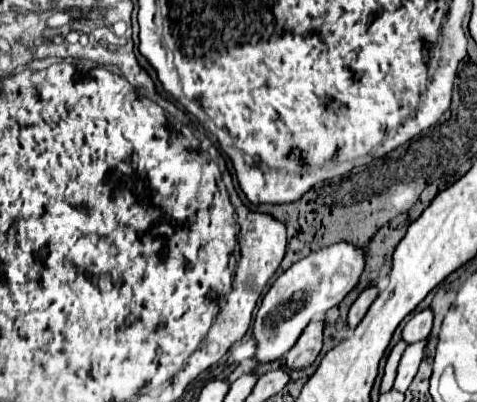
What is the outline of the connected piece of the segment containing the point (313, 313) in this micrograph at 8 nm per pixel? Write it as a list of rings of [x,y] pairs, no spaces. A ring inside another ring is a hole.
[[[336,243],[308,255],[284,271],[268,289],[256,313],[252,327],[252,337],[256,341],[254,361],[270,363],[288,353],[312,319],[322,319],[330,307],[338,305],[354,289],[362,269],[364,249],[356,249],[350,243]]]

